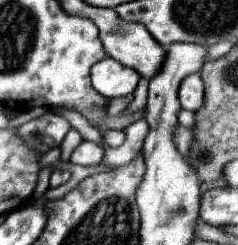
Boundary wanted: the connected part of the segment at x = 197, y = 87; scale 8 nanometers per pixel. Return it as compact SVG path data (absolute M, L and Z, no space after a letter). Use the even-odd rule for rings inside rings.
M197 72L189 74L181 82L179 102L181 102L181 108L185 108L189 112L195 112L201 106L201 102L203 102L203 80L201 80L201 76Z

